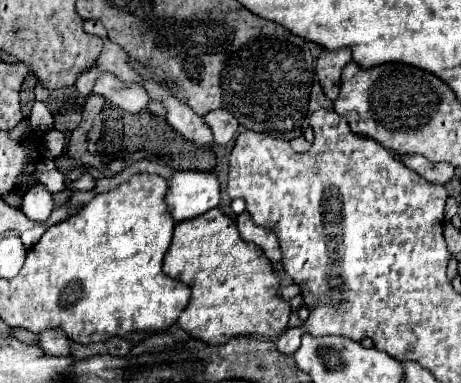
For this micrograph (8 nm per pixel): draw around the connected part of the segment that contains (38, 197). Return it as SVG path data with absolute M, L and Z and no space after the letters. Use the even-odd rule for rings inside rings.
M36 184L36 186L32 186L32 188L24 194L22 204L20 204L20 210L22 210L30 220L44 222L44 220L48 220L50 212L54 210L52 194L50 194L42 184Z

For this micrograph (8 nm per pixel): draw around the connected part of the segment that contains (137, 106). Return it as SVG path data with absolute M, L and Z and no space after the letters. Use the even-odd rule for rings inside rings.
M102 74L96 80L92 94L120 106L126 112L140 112L148 104L148 92L136 84L122 84L116 76Z

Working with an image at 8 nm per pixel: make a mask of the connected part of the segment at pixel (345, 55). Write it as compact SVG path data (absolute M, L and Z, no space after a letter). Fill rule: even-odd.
M340 48L336 52L330 50L322 50L316 62L316 76L320 80L320 86L324 90L324 94L330 100L336 100L338 92L340 92L340 74L342 68L352 60L352 52L350 48Z

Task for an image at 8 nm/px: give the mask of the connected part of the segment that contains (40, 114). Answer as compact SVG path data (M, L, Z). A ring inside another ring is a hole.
M34 102L32 114L30 114L30 126L36 132L46 132L46 130L50 130L54 126L54 118L48 112L48 108L46 108L44 102Z

